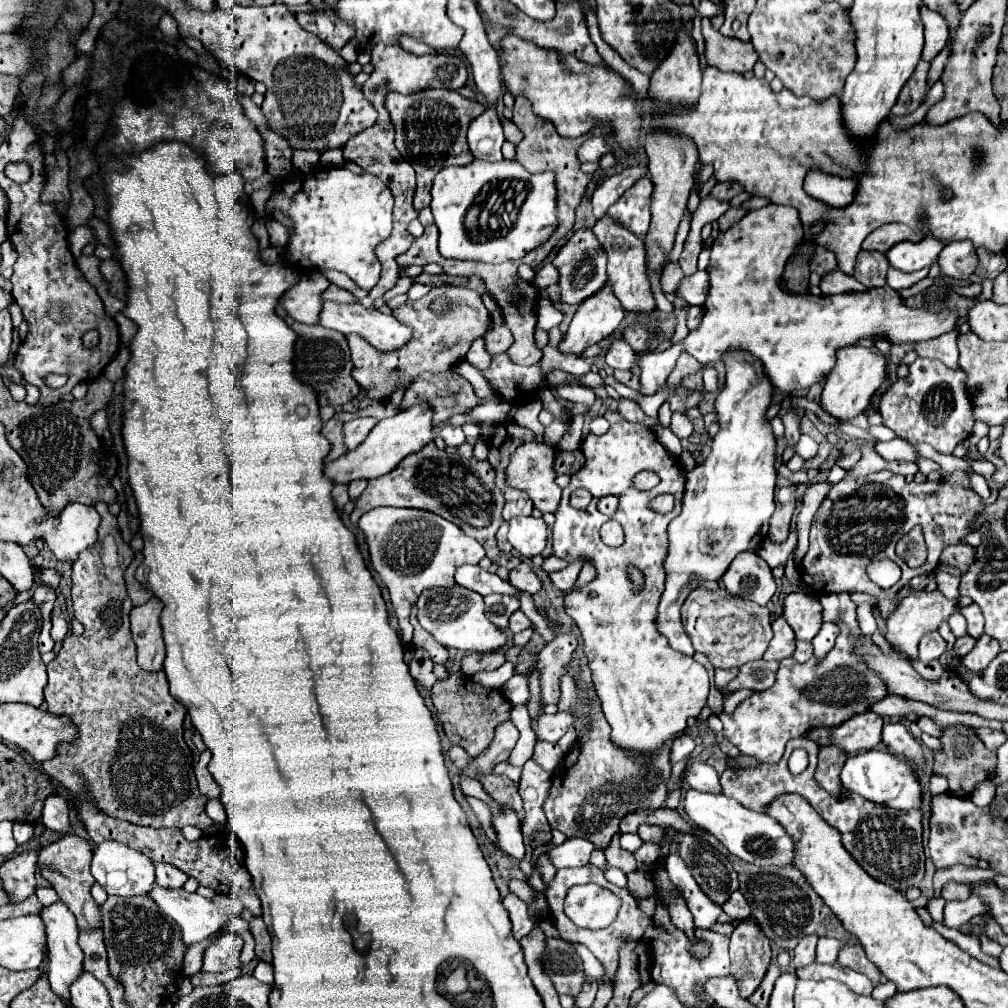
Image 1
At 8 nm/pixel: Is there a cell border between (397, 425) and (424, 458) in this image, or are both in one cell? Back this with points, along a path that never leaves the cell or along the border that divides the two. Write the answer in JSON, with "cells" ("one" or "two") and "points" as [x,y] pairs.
{"cells":"two","points":[[368,482],[371,479],[377,479],[377,477],[390,473],[407,455],[419,451],[427,443],[434,440]]}

